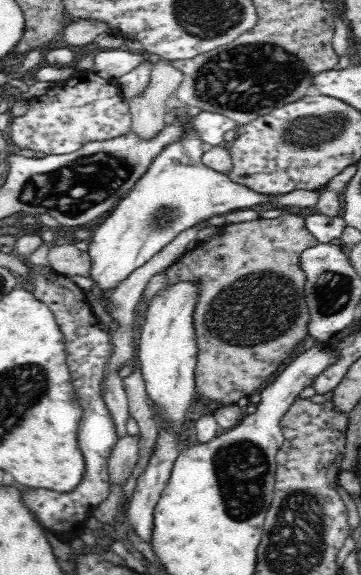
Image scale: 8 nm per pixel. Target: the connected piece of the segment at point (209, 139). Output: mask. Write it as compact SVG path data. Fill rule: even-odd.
M201 111L193 116L189 122L191 122L191 128L195 130L199 139L206 144L212 144L212 146L220 144L228 130L236 131L238 127L235 120L212 111Z

